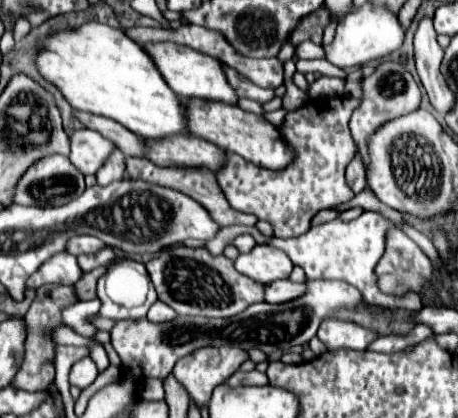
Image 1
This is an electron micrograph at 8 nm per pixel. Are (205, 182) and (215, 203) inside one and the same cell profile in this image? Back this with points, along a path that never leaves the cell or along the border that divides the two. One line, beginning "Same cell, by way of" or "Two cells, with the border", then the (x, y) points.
Same cell, by way of (212, 193)

